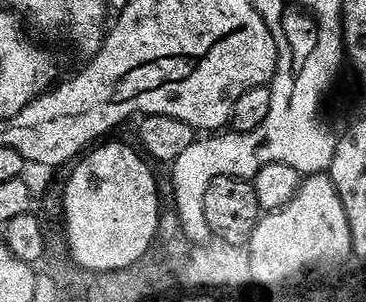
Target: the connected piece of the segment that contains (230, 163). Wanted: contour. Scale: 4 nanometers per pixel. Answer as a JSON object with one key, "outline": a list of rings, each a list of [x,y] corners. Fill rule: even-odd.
{"outline":[[[228,131],[222,136],[210,135],[208,139],[198,139],[184,151],[183,155],[177,157],[172,163],[172,189],[176,211],[180,214],[182,223],[202,225],[202,219],[188,219],[188,211],[196,207],[198,203],[204,203],[207,191],[211,189],[211,183],[221,177],[233,177],[245,181],[253,180],[256,176],[256,161],[254,159],[240,159],[236,157],[236,150],[245,147],[246,141],[241,134]]]}

